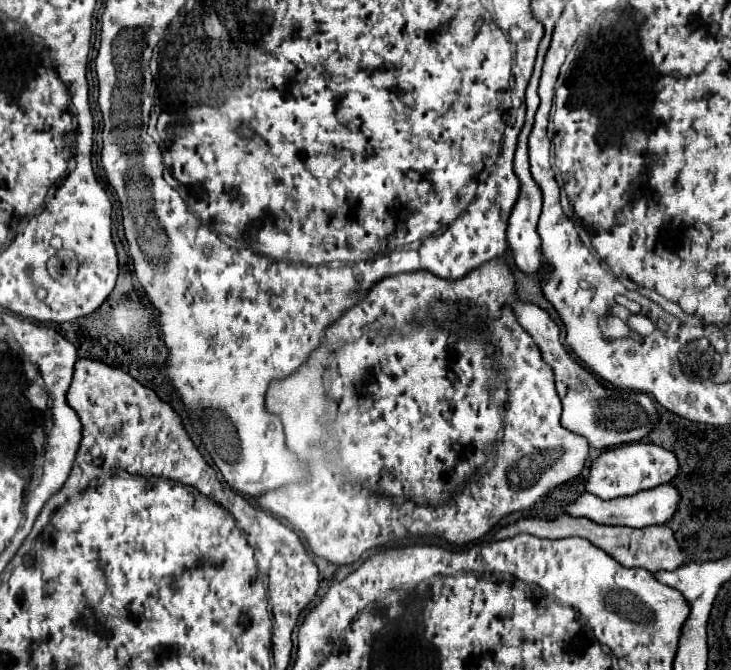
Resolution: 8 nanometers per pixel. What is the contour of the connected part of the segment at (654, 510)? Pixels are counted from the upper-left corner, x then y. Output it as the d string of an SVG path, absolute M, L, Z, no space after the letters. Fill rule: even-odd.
M661 485L655 489L647 489L643 493L631 495L631 497L619 497L619 499L599 499L591 493L581 493L573 503L567 505L565 513L571 517L587 517L595 523L607 523L607 525L627 525L627 527L647 527L647 525L659 525L667 523L679 503L679 493L671 485Z

